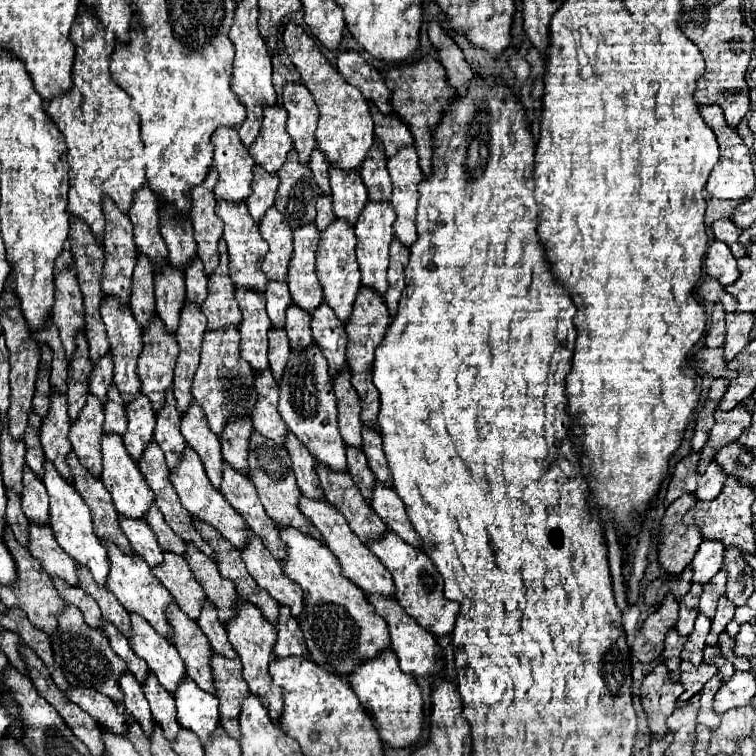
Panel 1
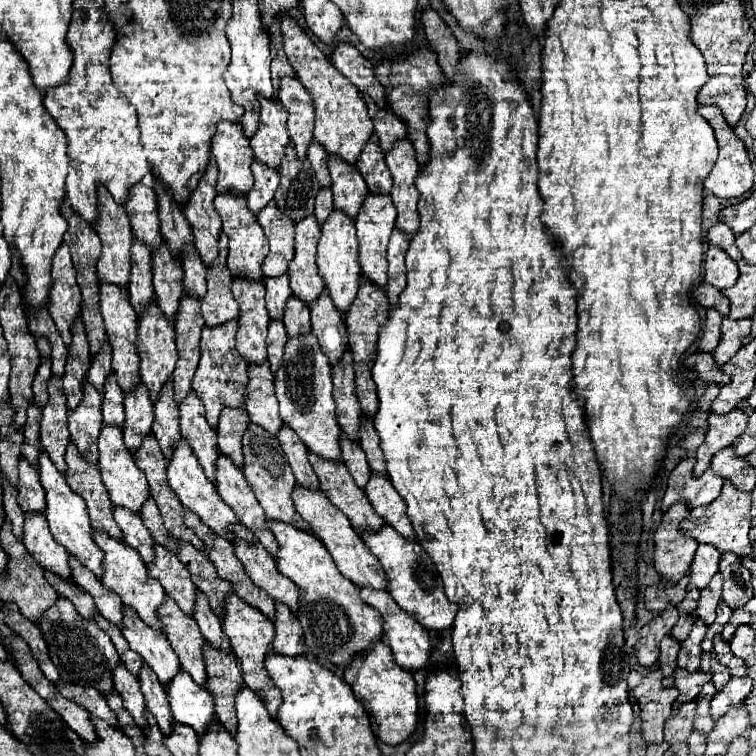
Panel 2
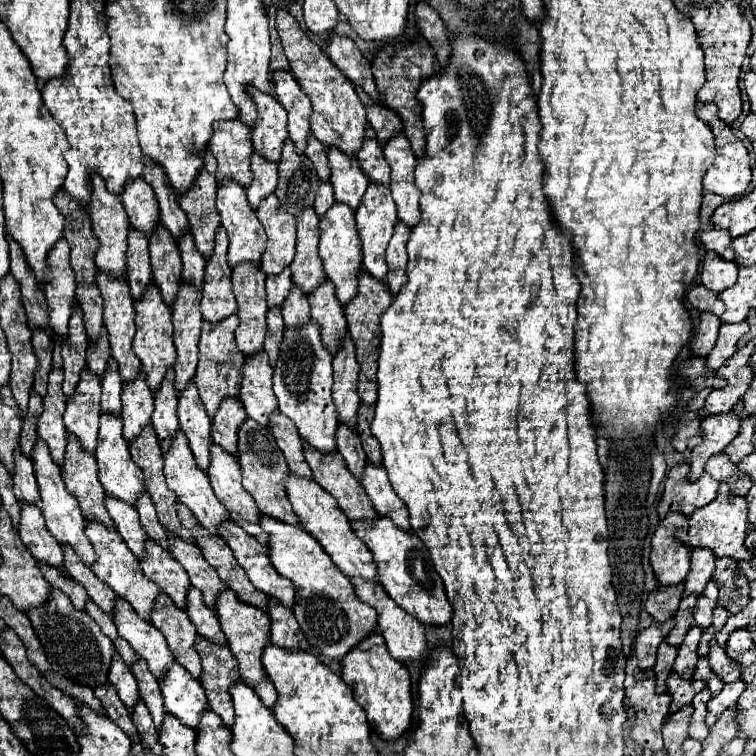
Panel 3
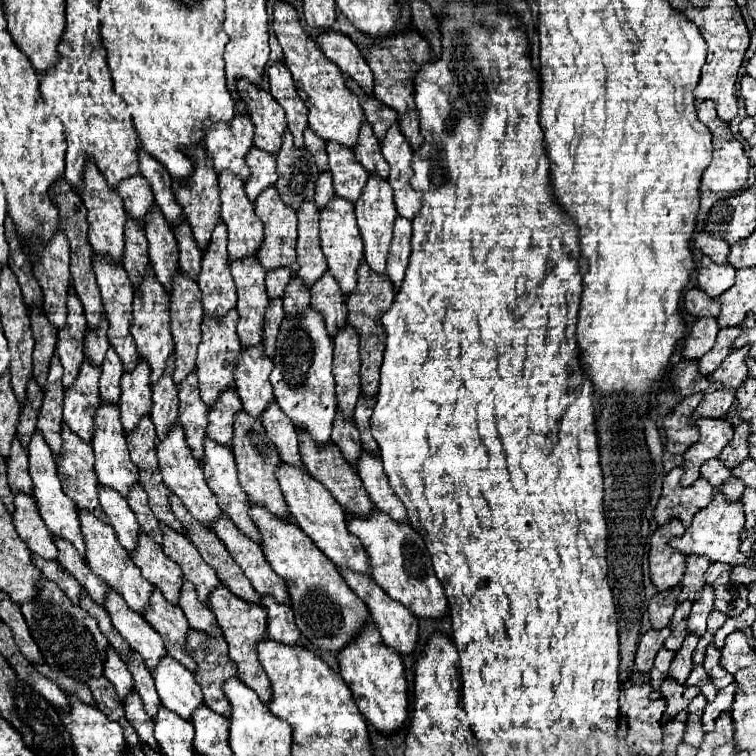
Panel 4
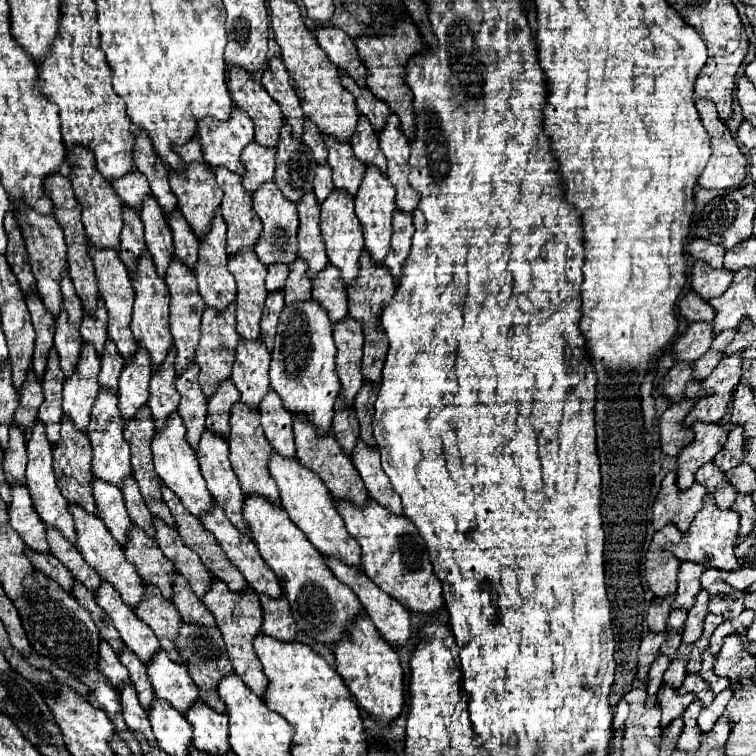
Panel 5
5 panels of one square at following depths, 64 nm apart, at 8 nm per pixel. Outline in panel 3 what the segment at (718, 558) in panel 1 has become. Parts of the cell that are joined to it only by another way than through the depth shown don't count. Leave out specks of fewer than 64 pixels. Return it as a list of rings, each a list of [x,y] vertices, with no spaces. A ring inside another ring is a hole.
[[[694,548],[692,550],[692,564],[686,576],[686,592],[702,594],[706,582],[712,578],[716,566],[716,556],[708,548]]]

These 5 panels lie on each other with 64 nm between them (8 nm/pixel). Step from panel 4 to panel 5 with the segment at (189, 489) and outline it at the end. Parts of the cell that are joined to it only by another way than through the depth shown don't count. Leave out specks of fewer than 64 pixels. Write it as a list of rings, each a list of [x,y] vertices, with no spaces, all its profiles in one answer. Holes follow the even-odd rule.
[[[176,412],[170,416],[170,420],[166,422],[162,432],[154,434],[152,454],[154,454],[154,468],[156,468],[156,472],[160,476],[160,480],[180,498],[180,502],[196,518],[202,518],[204,514],[208,514],[212,510],[212,506],[214,506],[214,498],[206,488],[206,482],[204,482],[204,478],[200,474],[196,454],[194,454],[194,450],[190,450],[190,444],[186,442],[186,430],[184,430],[182,418]]]

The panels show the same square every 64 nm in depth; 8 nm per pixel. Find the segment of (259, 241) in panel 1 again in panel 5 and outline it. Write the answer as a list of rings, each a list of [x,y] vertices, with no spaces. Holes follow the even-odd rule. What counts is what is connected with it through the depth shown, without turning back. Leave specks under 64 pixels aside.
[[[214,168],[216,182],[224,190],[222,198],[222,216],[228,226],[228,254],[234,256],[242,248],[254,248],[260,234],[262,222],[252,208],[252,198],[242,186],[242,178],[226,168]]]

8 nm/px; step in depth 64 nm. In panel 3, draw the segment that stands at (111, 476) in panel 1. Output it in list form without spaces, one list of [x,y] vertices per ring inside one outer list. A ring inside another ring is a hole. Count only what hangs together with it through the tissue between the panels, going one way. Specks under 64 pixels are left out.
[[[106,414],[100,416],[100,434],[98,434],[98,448],[96,448],[96,462],[98,462],[98,476],[108,496],[126,502],[130,506],[136,506],[136,500],[142,492],[146,492],[144,474],[142,470],[132,462],[128,452],[128,442],[122,438],[122,420],[120,418],[106,418]]]

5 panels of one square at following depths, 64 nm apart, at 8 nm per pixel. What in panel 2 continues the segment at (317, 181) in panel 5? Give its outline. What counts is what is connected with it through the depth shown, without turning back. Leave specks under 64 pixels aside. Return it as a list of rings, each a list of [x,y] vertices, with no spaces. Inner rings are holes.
[[[322,188],[318,192],[318,198],[316,198],[316,212],[314,212],[316,222],[322,226],[328,220],[328,216],[332,214],[332,210],[334,210],[334,206],[332,206],[332,190]]]

